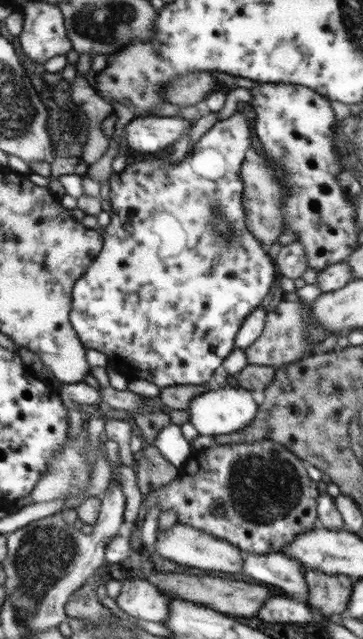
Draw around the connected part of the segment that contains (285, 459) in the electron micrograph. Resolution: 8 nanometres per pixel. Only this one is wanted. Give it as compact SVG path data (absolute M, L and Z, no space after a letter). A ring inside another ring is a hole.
M262 439L254 443L216 444L193 452L188 463L179 469L177 479L147 493L143 505L146 508L157 505L161 512L173 509L177 523L213 534L216 539L234 544L243 552L260 555L281 551L295 541L297 535L310 531L318 521L316 501L316 483L308 477L299 457L281 443Z

